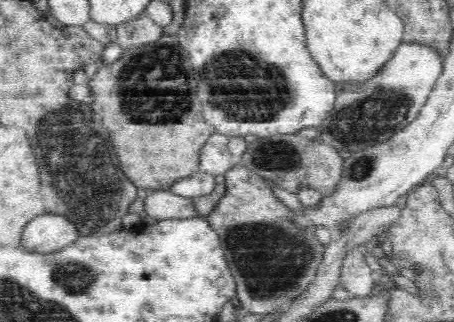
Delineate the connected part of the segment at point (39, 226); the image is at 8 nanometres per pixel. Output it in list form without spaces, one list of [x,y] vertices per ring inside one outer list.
[[[42,214],[24,228],[20,246],[26,252],[48,256],[72,244],[78,237],[78,231],[66,218],[54,214]]]

